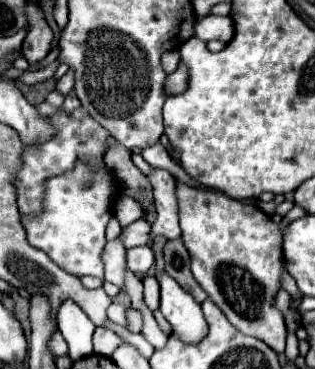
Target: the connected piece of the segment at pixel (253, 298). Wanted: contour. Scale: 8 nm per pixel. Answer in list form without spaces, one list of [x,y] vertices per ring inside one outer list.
[[[177,183],[177,197],[179,197],[179,221],[183,231],[185,247],[191,255],[191,271],[197,283],[207,291],[209,299],[227,315],[227,319],[243,333],[253,335],[261,341],[265,341],[273,351],[283,353],[285,351],[285,321],[281,311],[273,305],[275,293],[281,289],[281,231],[279,225],[263,213],[259,207],[251,203],[241,203],[231,197],[193,189],[189,185]]]

